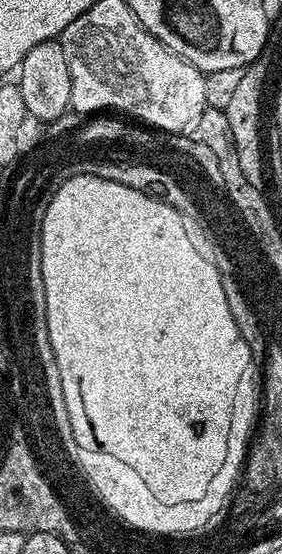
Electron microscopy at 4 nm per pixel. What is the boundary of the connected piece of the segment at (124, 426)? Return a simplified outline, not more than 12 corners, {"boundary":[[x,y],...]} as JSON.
{"boundary":[[67,180],[39,220],[71,431],[209,485],[249,348],[186,218]]}

